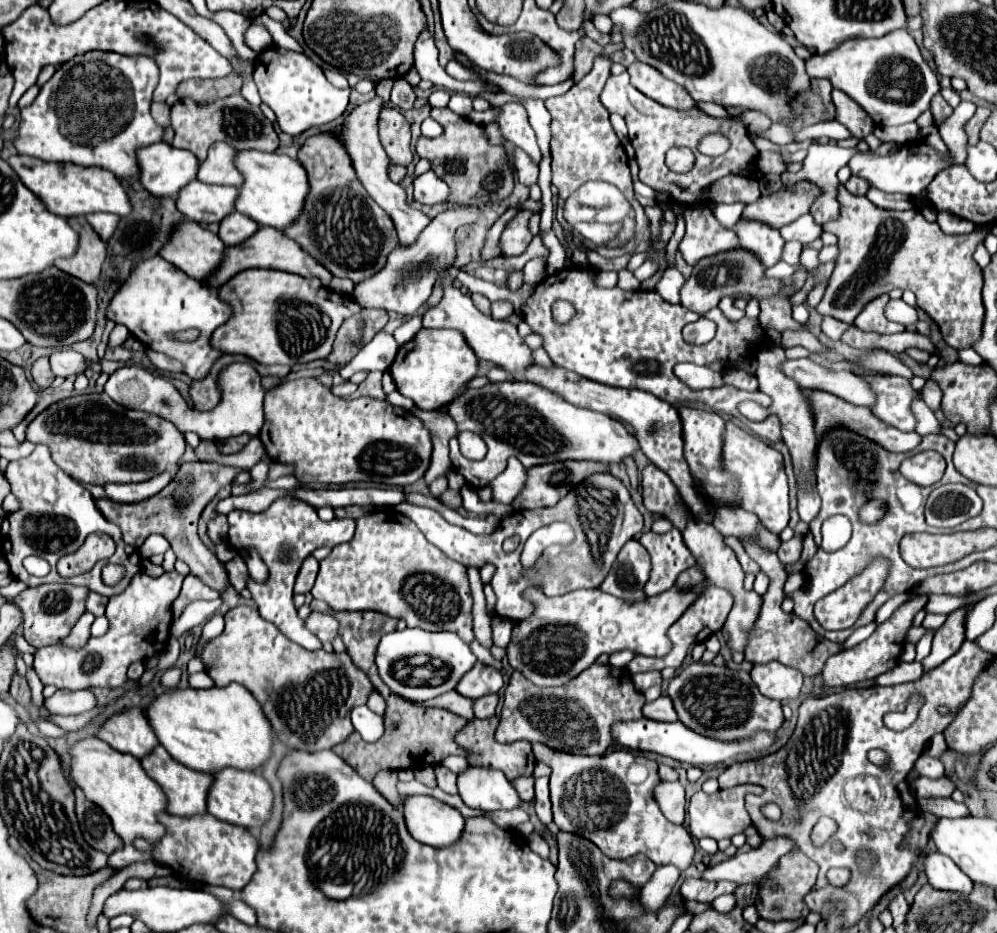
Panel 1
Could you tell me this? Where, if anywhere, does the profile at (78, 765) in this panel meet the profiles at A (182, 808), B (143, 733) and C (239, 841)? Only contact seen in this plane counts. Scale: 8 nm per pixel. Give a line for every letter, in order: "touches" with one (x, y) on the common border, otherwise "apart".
A: touches (155, 783)
B: touches (116, 749)
C: touches (148, 839)

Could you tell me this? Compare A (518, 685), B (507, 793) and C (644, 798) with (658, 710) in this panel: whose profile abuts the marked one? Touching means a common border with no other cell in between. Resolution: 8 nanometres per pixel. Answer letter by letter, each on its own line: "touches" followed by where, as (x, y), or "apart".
A: touches (641, 709)
B: apart
C: apart

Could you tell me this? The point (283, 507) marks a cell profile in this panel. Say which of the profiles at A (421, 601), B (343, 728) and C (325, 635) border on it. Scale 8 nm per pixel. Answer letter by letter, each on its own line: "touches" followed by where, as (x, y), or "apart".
A: touches (348, 539)
B: touches (283, 634)
C: touches (311, 632)

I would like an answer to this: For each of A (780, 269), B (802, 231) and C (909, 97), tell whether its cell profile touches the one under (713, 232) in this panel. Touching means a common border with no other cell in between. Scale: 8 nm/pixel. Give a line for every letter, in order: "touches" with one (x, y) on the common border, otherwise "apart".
A: apart
B: apart
C: apart

